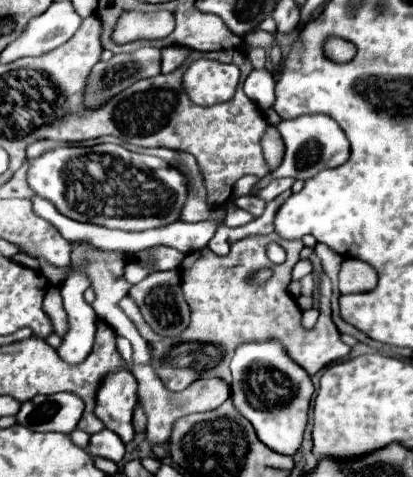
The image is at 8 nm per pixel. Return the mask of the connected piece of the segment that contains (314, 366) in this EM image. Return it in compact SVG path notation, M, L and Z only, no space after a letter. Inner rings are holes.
M270 233L270 235L250 235L250 237L240 239L238 243L232 245L230 253L226 256L214 255L212 251L208 251L208 247L188 253L180 265L182 267L181 288L185 300L190 306L191 315L190 323L179 339L164 339L164 337L156 335L154 331L150 331L148 323L140 317L140 309L136 307L136 303L130 297L124 297L120 301L120 309L128 315L128 319L136 325L140 335L148 341L150 351L152 351L154 371L158 375L162 375L162 383L170 391L184 391L196 379L206 379L206 377L220 377L226 383L230 383L232 375L230 375L228 363L234 355L234 349L246 341L266 341L272 337L280 339L280 343L284 345L288 355L300 367L304 367L308 371L308 375L318 373L322 367L326 367L334 359L348 357L350 347L346 343L342 343L340 333L332 320L332 283L324 273L320 275L320 285L318 285L318 289L320 289L320 317L316 321L316 327L310 331L304 331L300 327L302 309L298 307L296 299L290 295L288 283L290 283L292 267L300 259L298 255L300 255L302 247L304 247L302 241L286 241L286 239L280 239L280 235ZM270 241L276 241L286 249L288 257L282 265L274 265L266 257L266 245ZM260 267L270 267L274 275L260 287L248 285L246 275L258 271ZM184 341L198 343L202 347L202 359L204 361L208 359L208 363L202 363L202 369L188 367L190 359L180 359L180 357L168 359L170 353L174 351L174 347L184 345Z

